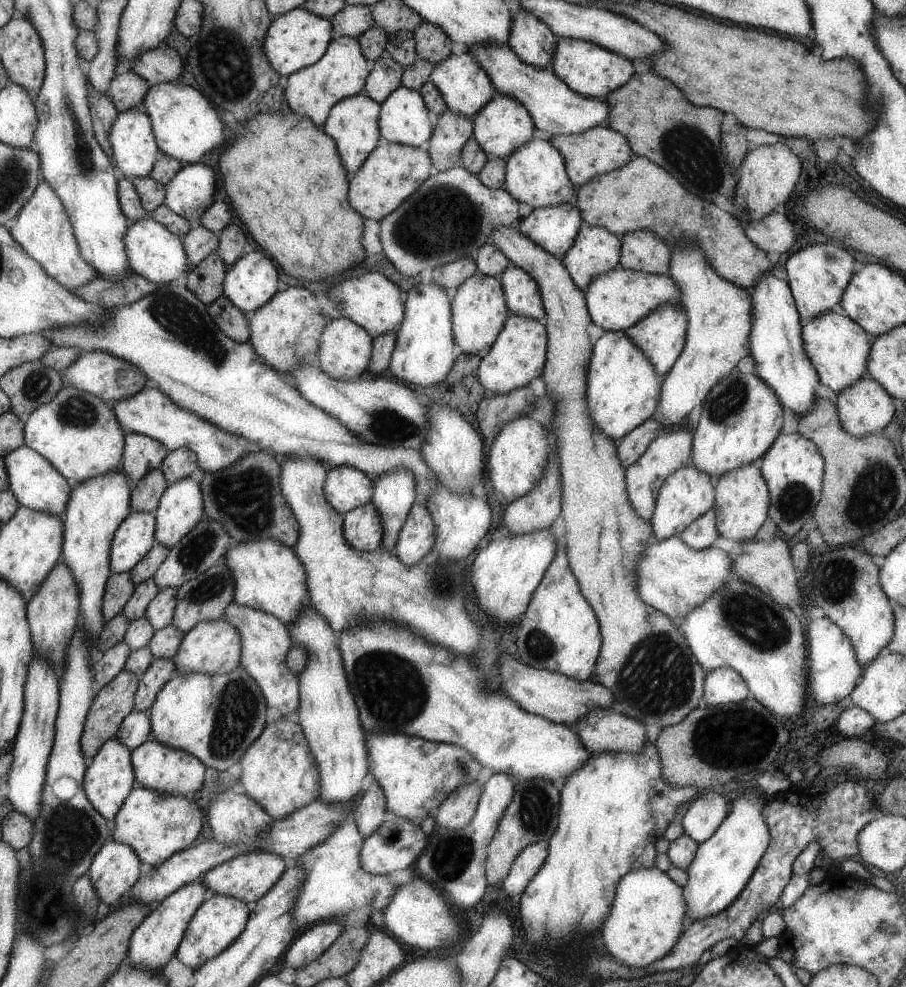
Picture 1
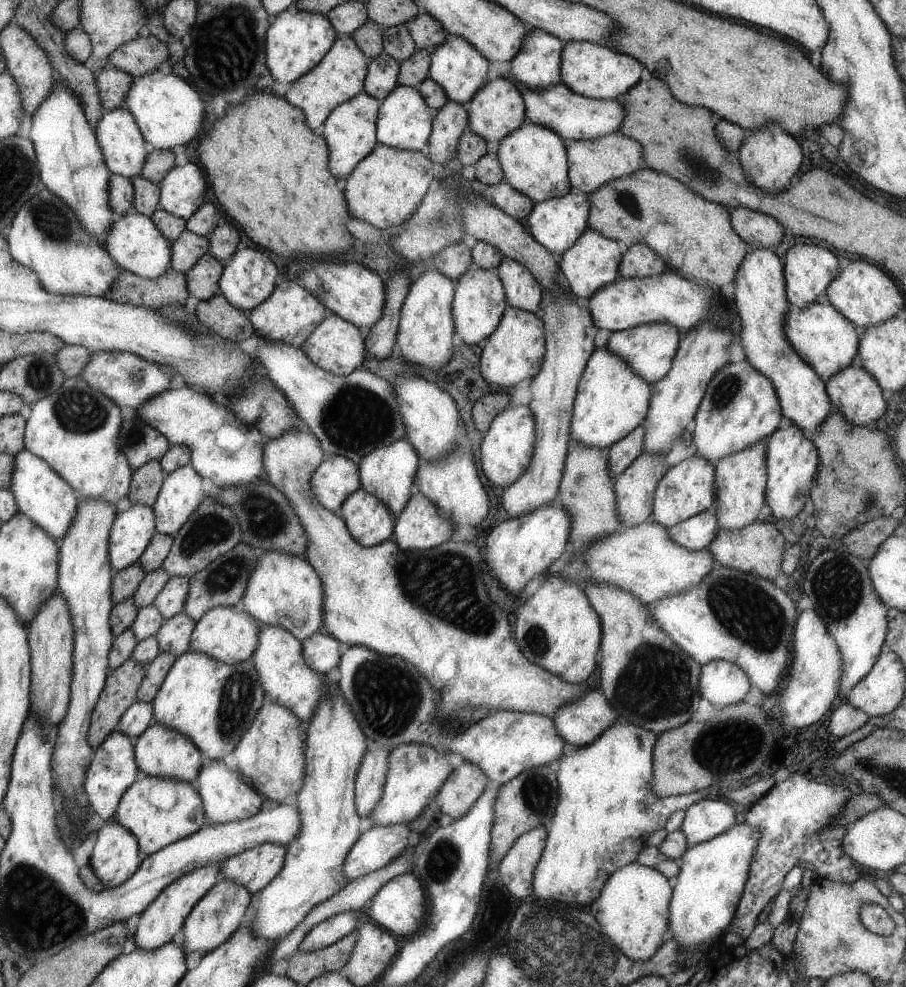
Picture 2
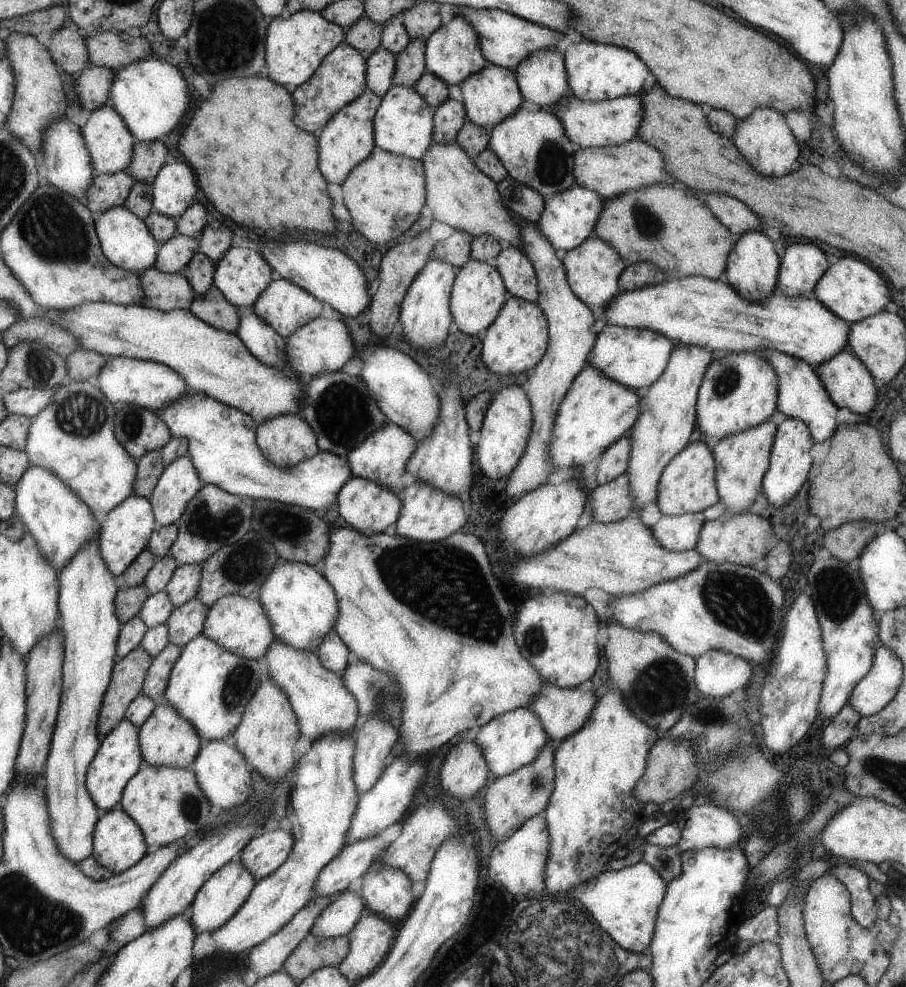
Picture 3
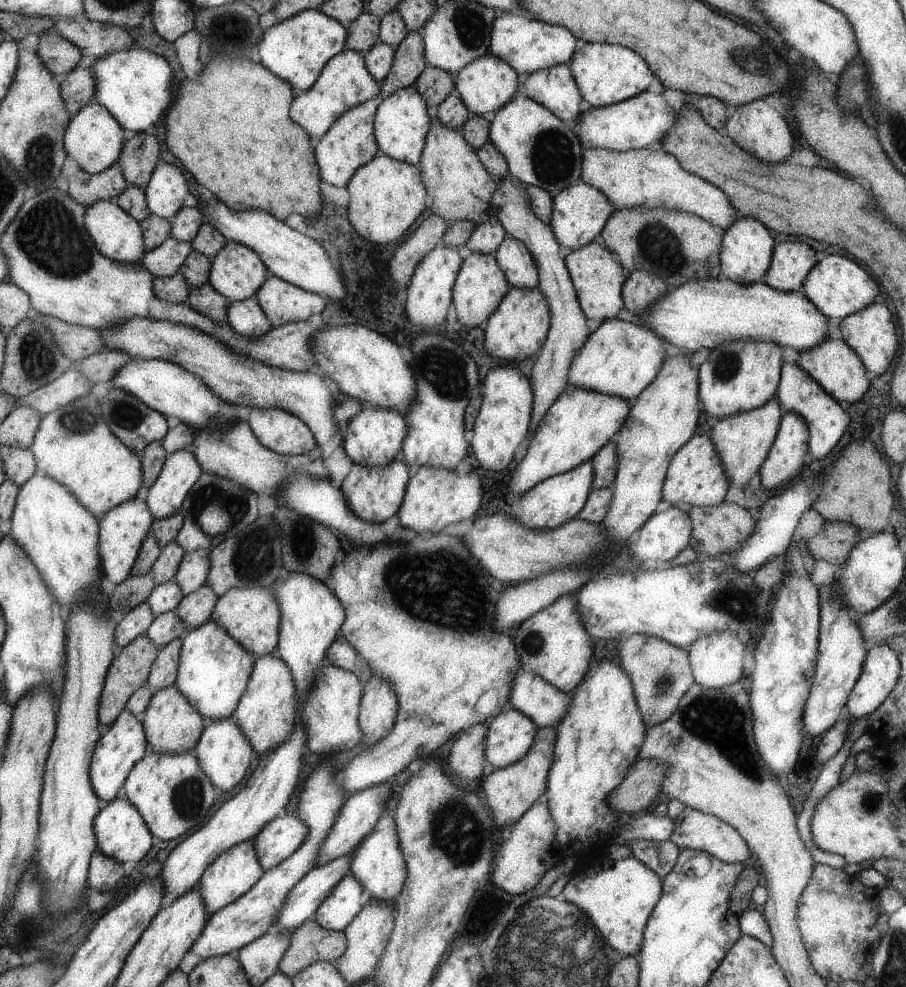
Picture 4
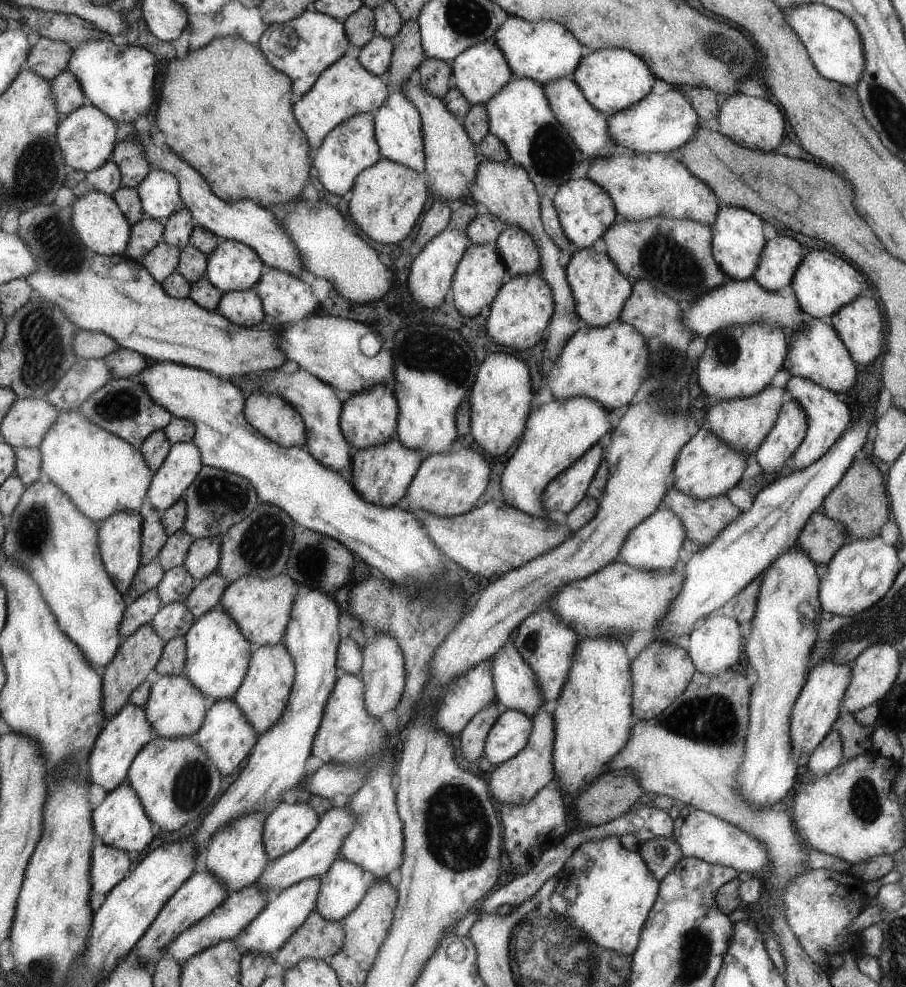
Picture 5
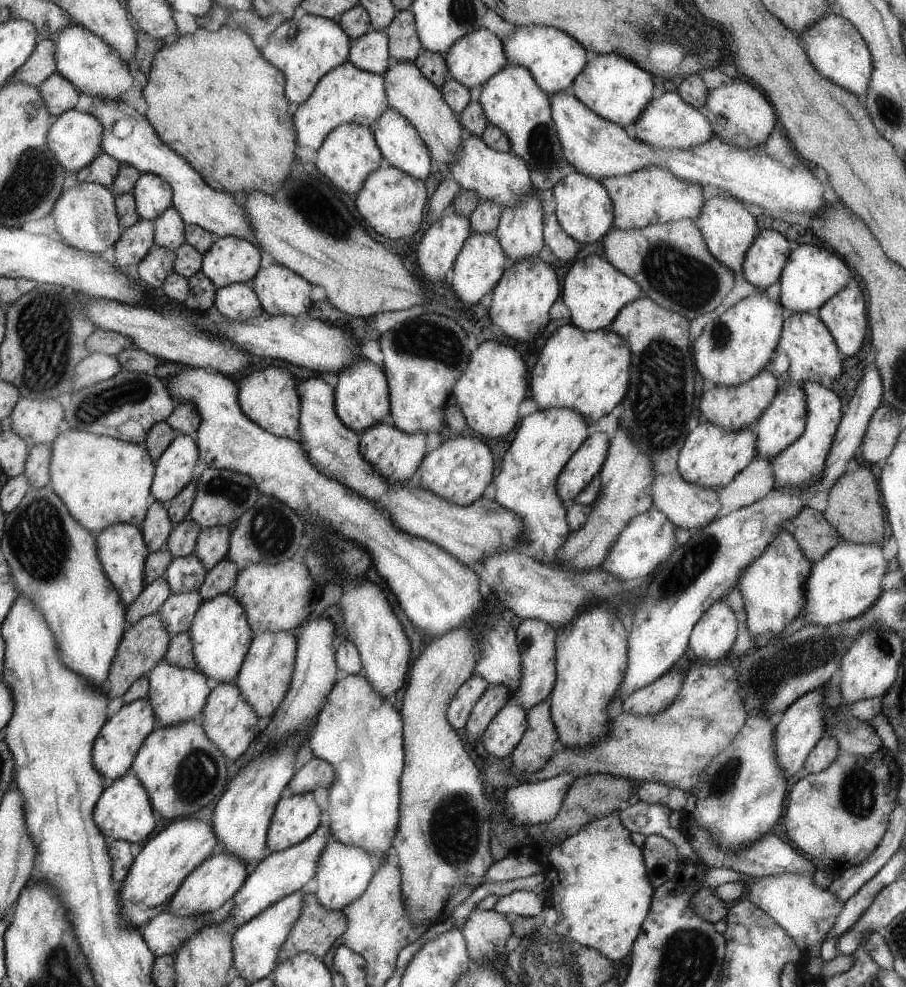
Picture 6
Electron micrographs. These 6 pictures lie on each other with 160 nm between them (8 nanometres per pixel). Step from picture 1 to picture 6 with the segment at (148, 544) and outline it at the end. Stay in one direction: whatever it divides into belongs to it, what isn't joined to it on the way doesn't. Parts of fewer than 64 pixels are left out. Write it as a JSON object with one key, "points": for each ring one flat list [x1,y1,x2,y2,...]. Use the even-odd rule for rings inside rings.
{"points":[[116,523,96,533,95,539,103,569,116,590,119,591,124,604,128,606,146,588,146,564,150,551,143,538,143,531,132,523]]}

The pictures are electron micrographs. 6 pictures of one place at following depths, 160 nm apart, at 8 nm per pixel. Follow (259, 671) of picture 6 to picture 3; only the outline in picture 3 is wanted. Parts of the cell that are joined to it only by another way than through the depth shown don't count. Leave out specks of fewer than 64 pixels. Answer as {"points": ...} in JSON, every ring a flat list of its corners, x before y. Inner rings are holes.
{"points":[[269,677,269,680,261,681,255,696,249,700,247,712,243,714,243,720,231,740,259,778,264,776,268,782,280,782,298,764,294,755,294,744,301,735,299,719,290,699]]}

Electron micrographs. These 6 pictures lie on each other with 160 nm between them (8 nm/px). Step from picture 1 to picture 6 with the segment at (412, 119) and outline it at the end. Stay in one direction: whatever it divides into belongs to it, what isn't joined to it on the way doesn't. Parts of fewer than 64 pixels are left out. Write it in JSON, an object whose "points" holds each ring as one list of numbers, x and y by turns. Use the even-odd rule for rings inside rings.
{"points":[[389,106,370,127,383,157,392,166,417,179,426,180,430,176,431,151,416,126,404,114]]}

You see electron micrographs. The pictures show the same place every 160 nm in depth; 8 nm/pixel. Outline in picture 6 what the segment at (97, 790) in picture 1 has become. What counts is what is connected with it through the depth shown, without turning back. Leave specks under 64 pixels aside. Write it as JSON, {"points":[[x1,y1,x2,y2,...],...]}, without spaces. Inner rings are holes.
{"points":[[146,699,123,705,120,711,103,726,98,740,95,741,94,765,99,773,104,778,114,781,118,781,119,778,130,773,135,754,139,752,143,742,158,725,154,708]]}

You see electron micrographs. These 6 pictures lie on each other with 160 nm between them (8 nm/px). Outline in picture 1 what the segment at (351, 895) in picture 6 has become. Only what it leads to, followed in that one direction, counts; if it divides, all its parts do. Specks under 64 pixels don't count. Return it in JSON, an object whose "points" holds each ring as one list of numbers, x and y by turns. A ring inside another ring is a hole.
{"points":[[334,921,319,922,304,928,300,936,291,944,287,950,282,963,283,968,302,969,312,961,316,961,331,944,339,937,340,925]]}

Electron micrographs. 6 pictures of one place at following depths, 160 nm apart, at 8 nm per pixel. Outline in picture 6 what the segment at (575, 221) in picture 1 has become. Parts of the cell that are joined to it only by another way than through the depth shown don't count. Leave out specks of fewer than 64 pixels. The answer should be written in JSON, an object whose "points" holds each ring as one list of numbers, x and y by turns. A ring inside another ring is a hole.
{"points":[[578,171,573,172,555,186,553,193,556,199,554,214,558,216,566,233,581,245,602,241,606,234,614,228,614,203,611,195,608,194,607,187,600,180]]}

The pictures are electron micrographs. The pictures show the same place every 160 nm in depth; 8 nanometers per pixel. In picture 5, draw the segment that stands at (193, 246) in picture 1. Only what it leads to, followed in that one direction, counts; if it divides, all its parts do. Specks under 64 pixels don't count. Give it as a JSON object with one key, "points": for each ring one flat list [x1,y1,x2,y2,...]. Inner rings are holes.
{"points":[[162,241,140,262,149,270,152,278,162,284,172,273,176,272,182,258,182,248]]}

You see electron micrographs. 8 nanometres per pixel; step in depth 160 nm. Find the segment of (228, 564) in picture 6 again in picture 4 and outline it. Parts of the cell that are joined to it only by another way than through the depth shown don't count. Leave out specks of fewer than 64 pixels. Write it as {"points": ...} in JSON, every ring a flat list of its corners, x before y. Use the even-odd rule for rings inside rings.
{"points":[[207,584,183,596,175,613,185,624,187,631,193,631,211,620,211,614,218,597]]}

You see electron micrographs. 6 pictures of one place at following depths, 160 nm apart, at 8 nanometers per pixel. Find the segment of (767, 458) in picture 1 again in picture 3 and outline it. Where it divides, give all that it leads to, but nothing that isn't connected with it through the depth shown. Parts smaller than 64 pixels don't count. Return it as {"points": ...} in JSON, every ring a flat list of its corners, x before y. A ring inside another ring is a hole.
{"points":[[788,417,778,426,778,432,775,434,775,442,771,446,770,468,763,478,764,496,774,508,784,508,788,502,794,500,794,496,800,492,804,486,804,480,812,468,812,456,810,448,814,446,808,432,808,425,801,420]]}

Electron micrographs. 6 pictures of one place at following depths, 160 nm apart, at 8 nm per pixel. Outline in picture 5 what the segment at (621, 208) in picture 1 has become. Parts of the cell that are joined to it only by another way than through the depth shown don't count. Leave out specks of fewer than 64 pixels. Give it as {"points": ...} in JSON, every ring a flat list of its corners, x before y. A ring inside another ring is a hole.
{"points":[[656,215,644,220,620,218,603,234,606,254,618,269,633,282,647,280,656,290,670,295,683,311,699,296,717,289,728,277,713,257,711,226,694,219]]}

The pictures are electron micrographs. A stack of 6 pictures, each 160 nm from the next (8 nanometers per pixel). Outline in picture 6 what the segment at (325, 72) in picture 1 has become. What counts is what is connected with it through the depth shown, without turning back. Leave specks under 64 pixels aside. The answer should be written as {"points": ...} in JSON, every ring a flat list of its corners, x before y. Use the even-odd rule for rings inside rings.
{"points":[[348,60,324,74,307,101,296,108,295,125,299,132,299,145,318,150,328,133,337,126,344,123,360,123,370,127,389,106,386,79,381,75,372,74,372,71,362,70]]}

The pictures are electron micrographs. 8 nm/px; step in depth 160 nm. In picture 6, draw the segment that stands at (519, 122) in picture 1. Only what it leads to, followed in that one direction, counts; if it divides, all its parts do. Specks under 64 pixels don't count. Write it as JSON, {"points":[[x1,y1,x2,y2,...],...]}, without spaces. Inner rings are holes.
{"points":[[486,27,456,41,445,58,449,76,469,89,484,86,507,64,503,40]]}

